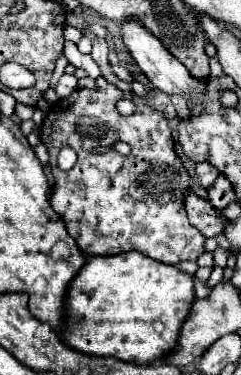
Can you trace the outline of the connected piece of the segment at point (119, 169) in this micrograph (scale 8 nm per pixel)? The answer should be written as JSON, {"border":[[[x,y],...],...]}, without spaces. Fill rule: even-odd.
{"border":[[[104,77],[96,79],[96,89],[76,89],[68,99],[54,103],[52,111],[42,123],[42,143],[50,153],[50,167],[54,175],[52,207],[64,219],[68,233],[76,239],[78,247],[94,255],[118,255],[126,251],[140,251],[150,259],[176,265],[182,261],[196,261],[204,253],[206,237],[188,221],[184,197],[190,193],[192,177],[182,165],[180,157],[174,151],[172,129],[164,113],[142,103],[140,97],[130,93],[130,99],[136,103],[136,113],[132,117],[122,117],[116,111],[116,103],[124,99],[126,93],[110,85]],[[114,141],[126,141],[132,151],[122,157],[114,151],[94,153],[94,147],[108,147]],[[70,145],[78,153],[78,161],[70,171],[62,171],[56,163],[56,157],[62,147]]]}

